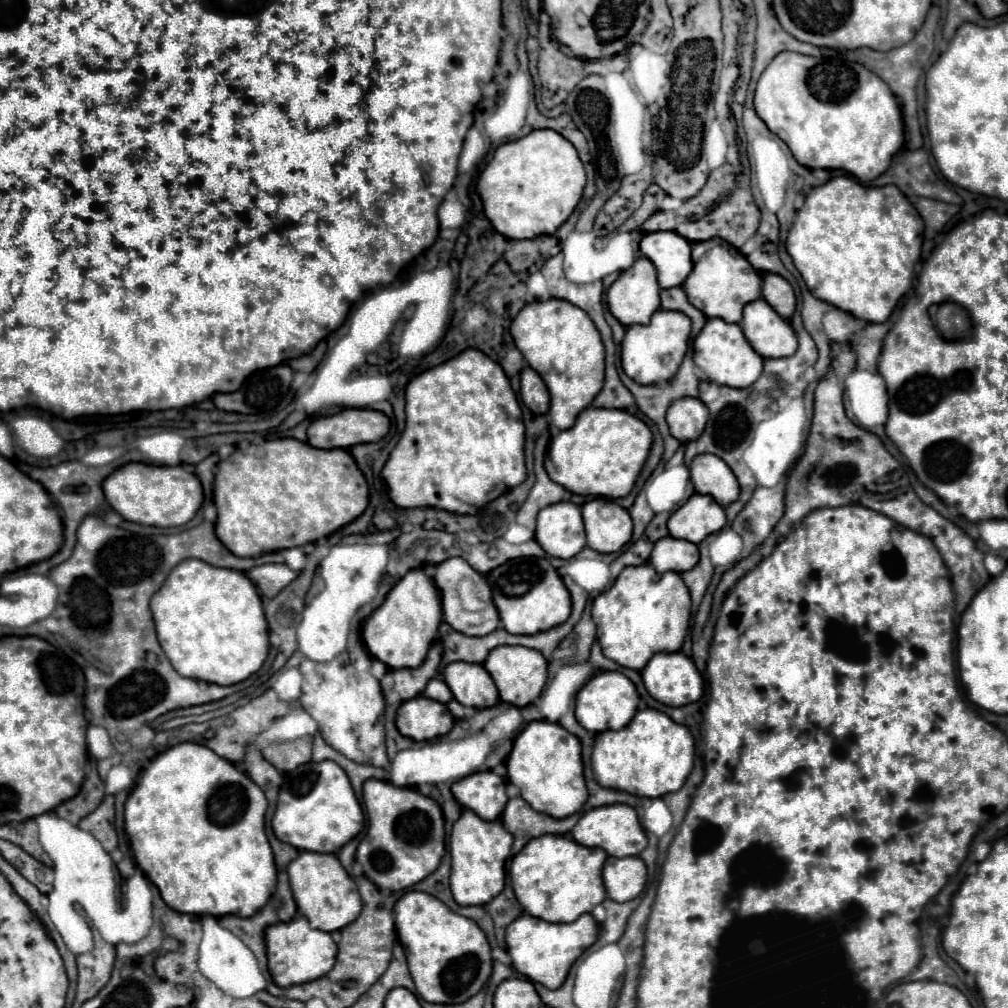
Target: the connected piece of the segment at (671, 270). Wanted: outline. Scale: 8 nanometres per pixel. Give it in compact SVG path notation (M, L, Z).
M673 231L647 233L641 239L641 253L653 261L663 289L683 285L693 269L691 243Z

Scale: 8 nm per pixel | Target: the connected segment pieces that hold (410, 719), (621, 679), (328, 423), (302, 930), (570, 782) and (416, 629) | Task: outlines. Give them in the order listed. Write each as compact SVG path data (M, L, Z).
M421 695L405 701L397 711L397 729L401 735L415 741L433 741L447 735L453 727L453 715L447 705L429 701Z
M599 671L595 673L577 693L575 717L587 731L601 733L605 729L623 729L637 711L639 695L635 685L619 671Z
M341 409L335 415L317 417L307 429L309 445L319 449L349 449L359 443L379 441L389 433L389 417L373 409Z
M297 915L289 923L271 925L265 931L265 939L267 939L269 971L271 971L273 981L279 987L289 987L289 985L301 985L301 983L315 981L315 979L323 977L325 973L329 973L335 965L337 945L331 939L331 935L325 933L325 931L313 929L309 925L309 921L305 921L305 917L301 917L301 915Z
M531 721L529 725L525 725L509 753L507 775L509 781L521 791L521 797L533 809L555 819L563 819L577 813L587 801L581 741L567 729L561 729L559 723Z
M411 569L405 577L401 577L401 581L387 593L385 601L381 603L381 607L377 607L365 621L363 625L363 639L367 643L367 649L371 651L373 657L377 657L379 661L383 661L385 665L393 667L393 669L403 669L403 667L417 667L421 665L421 661L425 659L439 623L441 623L441 601L437 601L437 589L433 589L433 579L425 575L423 569Z

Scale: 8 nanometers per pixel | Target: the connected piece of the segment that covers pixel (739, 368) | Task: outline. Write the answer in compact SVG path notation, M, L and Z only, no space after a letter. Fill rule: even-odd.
M707 319L705 327L693 341L693 361L713 383L737 389L753 385L763 371L763 357L753 351L741 327L721 319Z

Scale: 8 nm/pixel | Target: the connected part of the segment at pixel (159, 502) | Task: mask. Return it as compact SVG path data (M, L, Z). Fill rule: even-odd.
M129 463L113 471L103 481L103 491L109 505L127 521L155 527L179 527L195 517L203 503L203 487L195 473L183 465L155 467L143 463Z

